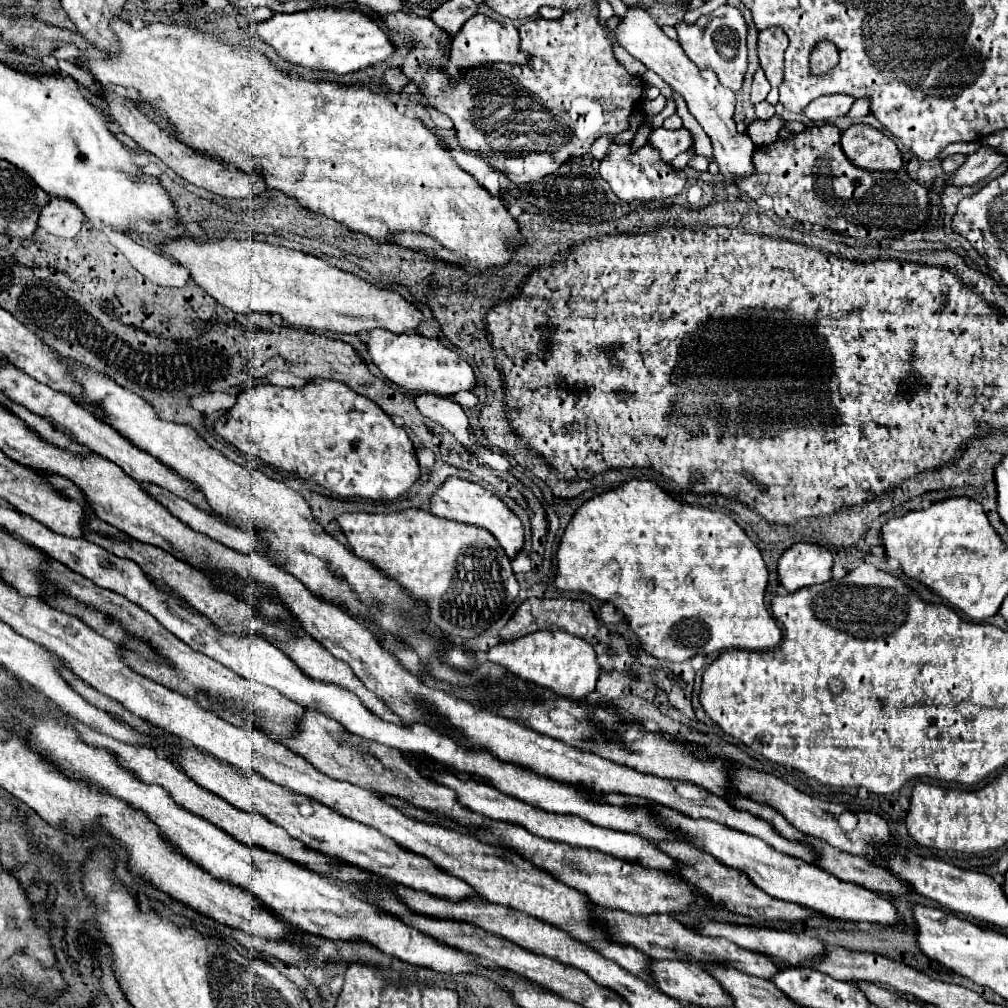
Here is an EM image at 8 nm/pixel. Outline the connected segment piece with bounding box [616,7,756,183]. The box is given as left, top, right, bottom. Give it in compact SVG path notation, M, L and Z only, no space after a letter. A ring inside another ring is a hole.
M628 7L622 23L616 29L618 43L636 59L640 59L646 69L658 73L676 93L680 93L688 105L688 111L694 115L694 119L702 125L706 135L712 139L714 145L714 161L718 163L720 173L724 175L726 181L736 183L738 179L744 179L752 175L752 151L756 149L752 139L746 133L736 131L735 112L735 93L728 91L726 87L720 85L718 77L708 71L708 69L698 69L684 51L680 49L678 41L672 41L664 35L664 31L654 23L654 19L636 7Z

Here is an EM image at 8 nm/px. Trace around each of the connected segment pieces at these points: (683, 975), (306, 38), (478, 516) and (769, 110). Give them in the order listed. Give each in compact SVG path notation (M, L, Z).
M652 959L650 963L652 979L658 989L680 1001L694 1003L700 1007L732 1007L726 991L700 967L684 963L668 963L668 959Z
M318 7L292 15L278 13L262 23L250 25L246 29L246 37L252 39L254 35L260 41L274 47L278 57L284 61L290 61L306 69L332 71L338 75L346 75L364 69L372 63L380 63L394 53L390 37L374 19L358 11L334 9L334 7Z
M448 477L440 489L434 491L434 495L430 497L428 503L430 513L444 517L444 519L454 519L454 521L462 521L462 523L470 523L470 525L478 525L484 527L488 531L492 531L492 535L498 539L498 543L502 545L502 549L514 557L522 545L524 545L524 529L520 519L506 507L506 503L496 497L492 491L484 489L478 483L472 483L468 479L460 479L460 477Z
M768 101L756 103L754 109L756 109L756 117L758 117L760 121L768 121L768 119L774 115L774 107L772 107Z

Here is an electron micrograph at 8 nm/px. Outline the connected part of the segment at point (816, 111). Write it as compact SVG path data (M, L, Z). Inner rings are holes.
M828 95L828 97L814 99L808 107L804 107L802 113L810 121L830 121L830 119L846 115L852 103L854 99L850 95Z

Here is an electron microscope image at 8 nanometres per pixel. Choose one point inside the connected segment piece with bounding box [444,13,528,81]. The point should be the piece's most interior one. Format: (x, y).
(482, 40)

